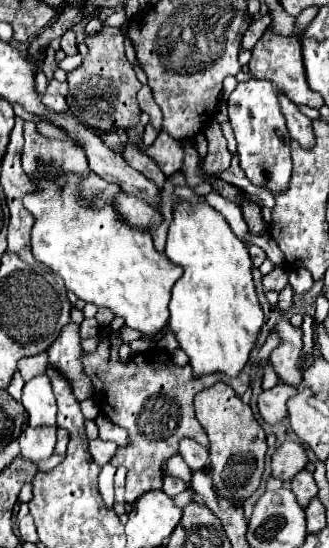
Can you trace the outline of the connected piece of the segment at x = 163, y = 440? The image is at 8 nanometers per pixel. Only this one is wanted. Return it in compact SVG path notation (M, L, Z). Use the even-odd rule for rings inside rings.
M110 327L101 328L97 350L89 354L83 352L81 360L85 373L91 378L97 406L113 424L125 428L129 434L129 444L117 448L115 458L111 458L111 464L127 468L125 502L131 504L141 494L161 488L165 478L163 466L171 456L177 454L179 442L183 438L193 438L197 442L209 444L207 434L195 416L193 400L197 392L211 388L215 382L225 382L241 398L243 392L249 388L249 374L243 372L237 378L229 378L225 374L211 374L193 380L191 366L175 366L167 352L138 356L124 363L118 355L118 349L123 344L121 339L118 339L120 334L111 330Z

